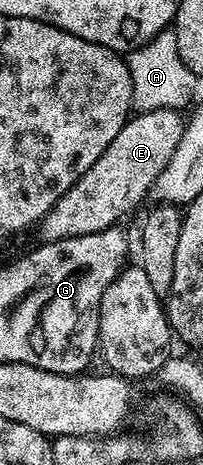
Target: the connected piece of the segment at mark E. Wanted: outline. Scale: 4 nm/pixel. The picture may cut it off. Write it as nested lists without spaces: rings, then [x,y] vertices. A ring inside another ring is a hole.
[[[144,110],[127,119],[126,124],[113,136],[113,144],[101,152],[90,163],[91,166],[79,179],[72,181],[62,191],[63,194],[55,202],[55,207],[44,213],[42,222],[37,227],[37,233],[43,242],[56,242],[82,234],[92,234],[102,230],[110,230],[126,216],[130,210],[135,210],[143,202],[143,197],[152,193],[152,186],[161,174],[162,170],[169,164],[170,157],[177,149],[181,141],[185,118],[178,110]]]

